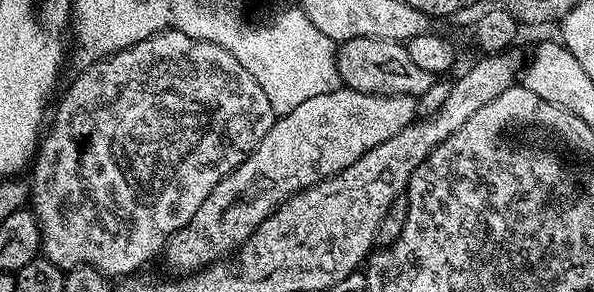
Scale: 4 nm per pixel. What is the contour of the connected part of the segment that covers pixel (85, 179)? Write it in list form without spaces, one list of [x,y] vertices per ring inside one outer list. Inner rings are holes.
[[[161,30],[158,34],[149,36],[137,44],[133,44],[124,50],[118,50],[115,54],[98,59],[83,70],[71,82],[71,87],[63,94],[63,99],[58,102],[50,119],[51,131],[42,135],[39,149],[33,159],[29,175],[29,206],[35,218],[39,221],[39,231],[43,237],[41,247],[42,257],[52,262],[54,266],[66,272],[78,266],[92,266],[101,273],[114,276],[131,276],[146,264],[150,258],[155,258],[164,253],[171,234],[177,232],[189,220],[193,220],[193,212],[201,208],[205,196],[229,176],[236,168],[249,157],[265,140],[265,132],[273,128],[277,115],[269,106],[268,97],[264,89],[245,70],[241,64],[225,48],[221,48],[212,42],[197,40],[193,36],[185,36],[185,32],[176,30]],[[107,134],[111,134],[111,150],[107,150]]]

